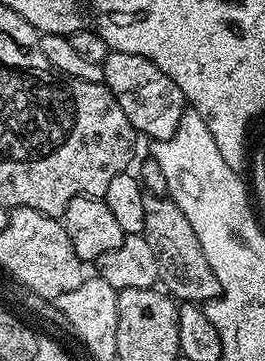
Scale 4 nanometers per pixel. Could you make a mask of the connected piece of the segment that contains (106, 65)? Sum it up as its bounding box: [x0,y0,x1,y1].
[101,50,187,141]

